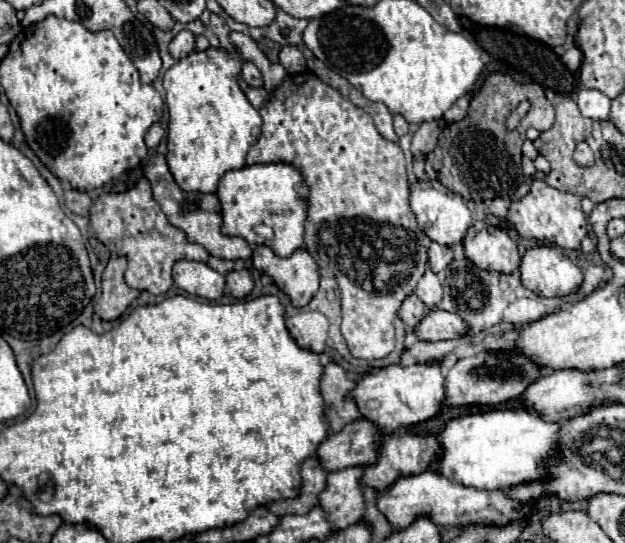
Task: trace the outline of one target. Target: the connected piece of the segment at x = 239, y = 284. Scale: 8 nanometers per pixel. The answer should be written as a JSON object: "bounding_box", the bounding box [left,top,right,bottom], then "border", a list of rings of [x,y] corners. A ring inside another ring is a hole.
{"bounding_box":[227,268,253,298],"border":[[[247,268],[227,272],[227,290],[235,298],[245,298],[253,290],[253,276]]]}

